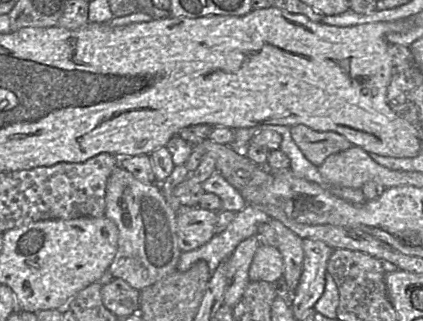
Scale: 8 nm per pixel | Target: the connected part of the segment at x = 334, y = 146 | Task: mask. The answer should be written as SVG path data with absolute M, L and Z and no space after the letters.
M303 124L292 126L290 133L306 159L317 167L328 156L353 146L344 136L334 131L316 131Z

